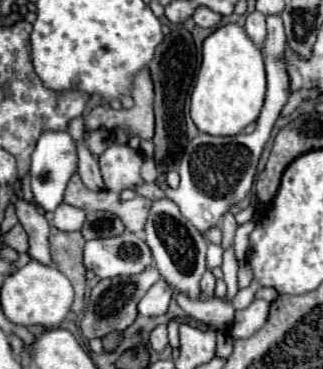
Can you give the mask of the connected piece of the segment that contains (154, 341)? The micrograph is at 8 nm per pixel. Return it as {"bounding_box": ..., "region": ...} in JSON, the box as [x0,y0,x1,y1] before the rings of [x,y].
{"bounding_box":[150,325,168,353],"region":[[[158,325],[152,333],[150,333],[150,347],[156,353],[162,353],[164,347],[168,345],[168,337],[166,337],[166,325]]]}

